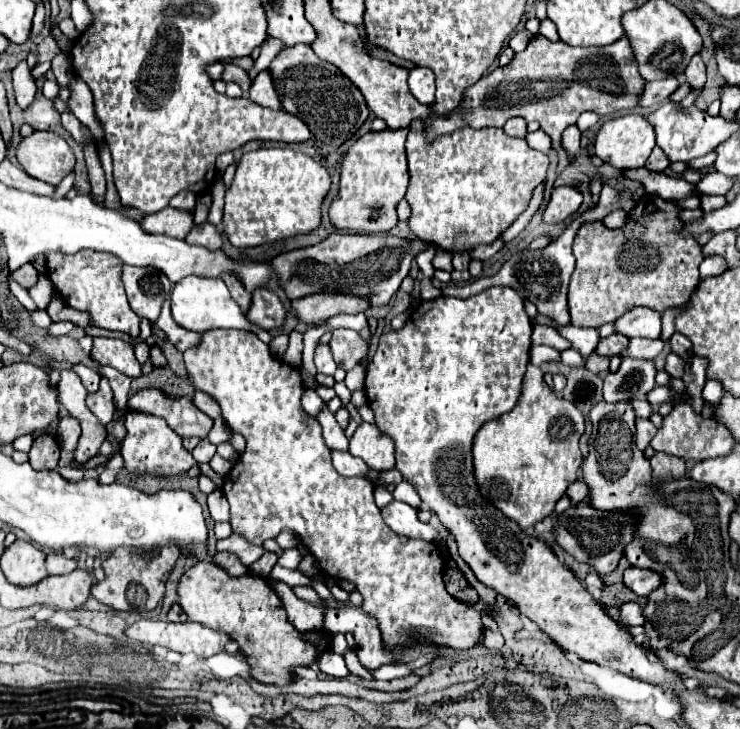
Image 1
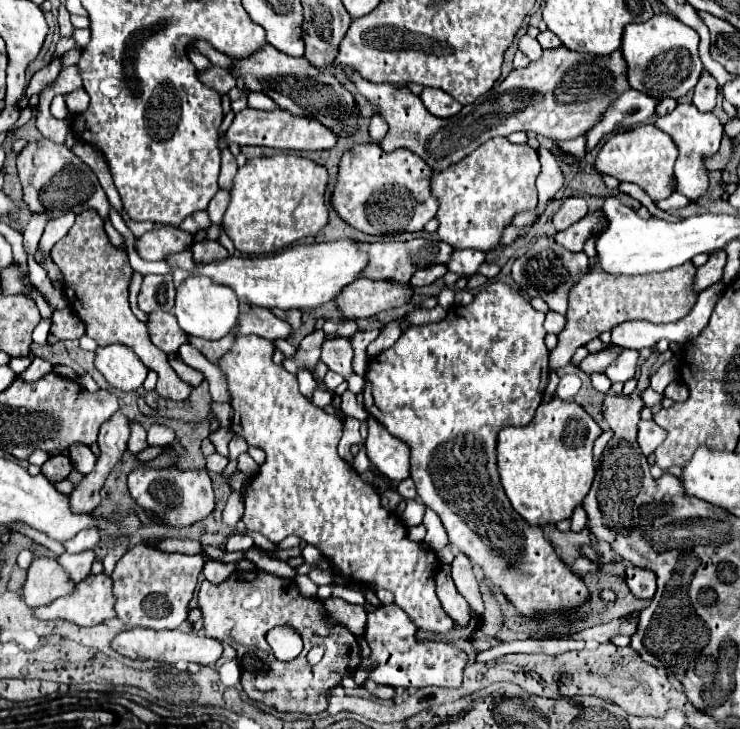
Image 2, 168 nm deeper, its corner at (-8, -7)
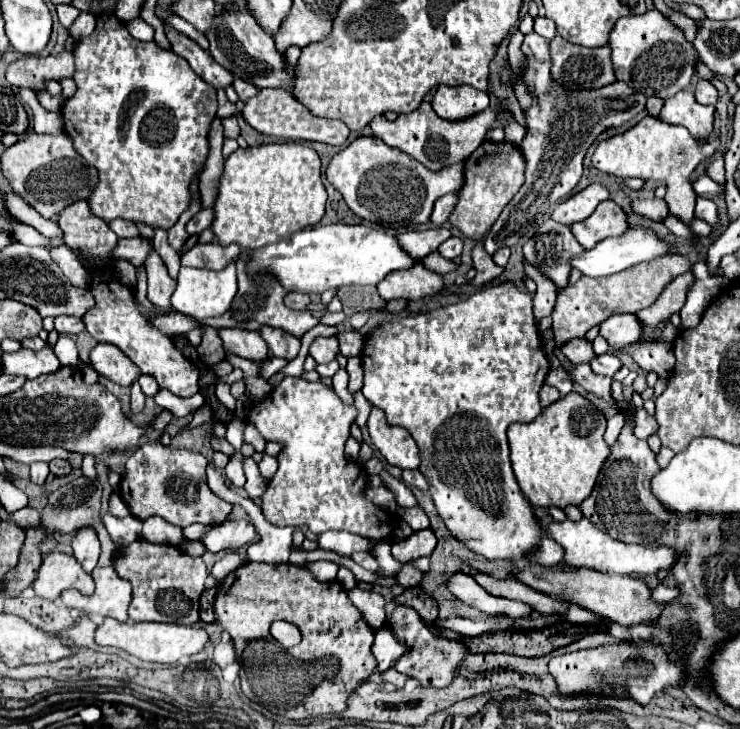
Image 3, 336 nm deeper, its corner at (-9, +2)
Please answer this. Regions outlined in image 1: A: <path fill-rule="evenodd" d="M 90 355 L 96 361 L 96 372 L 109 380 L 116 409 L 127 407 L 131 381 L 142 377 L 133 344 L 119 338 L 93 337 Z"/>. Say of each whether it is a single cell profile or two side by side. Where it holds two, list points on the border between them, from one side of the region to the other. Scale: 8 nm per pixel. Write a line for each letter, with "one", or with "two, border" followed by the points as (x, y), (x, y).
A: two, border (96, 363), (114, 367), (131, 379)

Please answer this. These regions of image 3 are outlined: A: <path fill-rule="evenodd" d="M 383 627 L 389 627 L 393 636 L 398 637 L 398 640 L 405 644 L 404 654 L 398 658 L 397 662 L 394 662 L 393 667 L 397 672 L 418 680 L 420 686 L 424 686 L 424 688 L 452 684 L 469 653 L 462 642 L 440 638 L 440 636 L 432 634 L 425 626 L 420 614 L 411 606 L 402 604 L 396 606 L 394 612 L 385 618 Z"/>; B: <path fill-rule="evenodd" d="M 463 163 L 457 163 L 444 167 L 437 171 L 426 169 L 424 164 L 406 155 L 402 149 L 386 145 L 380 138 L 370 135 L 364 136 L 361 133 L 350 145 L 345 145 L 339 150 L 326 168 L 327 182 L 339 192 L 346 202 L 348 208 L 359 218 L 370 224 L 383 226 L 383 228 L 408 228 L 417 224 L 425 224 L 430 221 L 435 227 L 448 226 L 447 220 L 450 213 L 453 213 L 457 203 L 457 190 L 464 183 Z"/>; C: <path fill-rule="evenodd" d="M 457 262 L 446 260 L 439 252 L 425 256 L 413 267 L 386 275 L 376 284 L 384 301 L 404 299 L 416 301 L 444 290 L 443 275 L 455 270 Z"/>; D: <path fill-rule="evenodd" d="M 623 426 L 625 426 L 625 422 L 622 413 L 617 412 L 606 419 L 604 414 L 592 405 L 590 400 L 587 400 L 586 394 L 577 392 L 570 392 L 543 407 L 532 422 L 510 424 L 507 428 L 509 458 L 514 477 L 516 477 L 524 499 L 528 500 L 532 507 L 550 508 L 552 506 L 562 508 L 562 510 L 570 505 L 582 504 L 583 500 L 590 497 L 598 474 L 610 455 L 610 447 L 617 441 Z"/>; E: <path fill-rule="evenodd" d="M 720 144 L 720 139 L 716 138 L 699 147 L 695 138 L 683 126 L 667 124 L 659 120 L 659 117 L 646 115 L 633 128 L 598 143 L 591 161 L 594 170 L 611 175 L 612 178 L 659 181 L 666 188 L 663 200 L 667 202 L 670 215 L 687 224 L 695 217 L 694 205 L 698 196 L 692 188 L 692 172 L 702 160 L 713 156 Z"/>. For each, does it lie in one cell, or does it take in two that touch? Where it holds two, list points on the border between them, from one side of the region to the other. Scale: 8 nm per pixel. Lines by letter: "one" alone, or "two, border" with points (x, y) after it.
A: one
B: two, border (456, 192), (447, 192), (433, 204), (429, 216), (430, 220)
C: two, border (420, 261), (431, 271), (442, 275)
D: two, border (607, 419), (602, 437), (610, 446)
E: one

